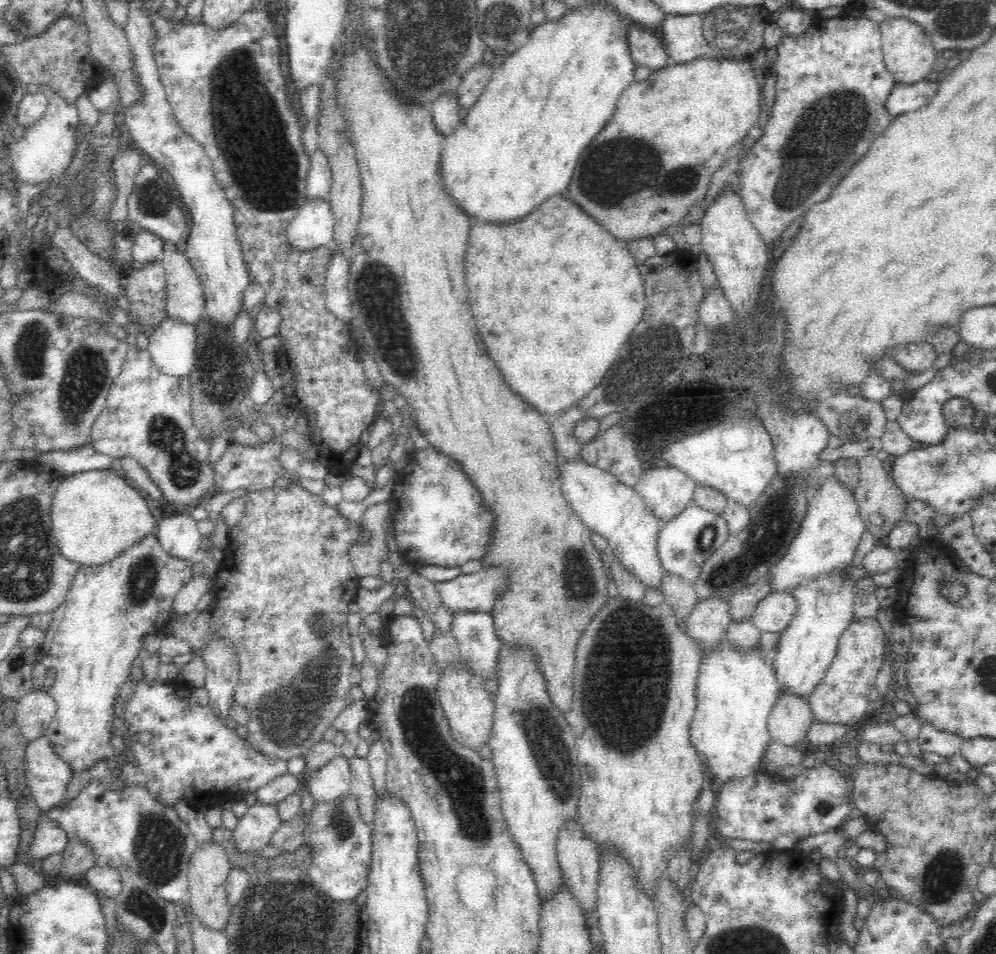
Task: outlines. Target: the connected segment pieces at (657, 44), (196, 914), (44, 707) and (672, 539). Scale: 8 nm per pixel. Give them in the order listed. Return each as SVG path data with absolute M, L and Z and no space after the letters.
M634 26L630 30L628 45L636 66L644 66L652 71L666 68L668 53L662 38L658 38L653 30L646 30L639 26Z
M218 843L208 844L209 846L199 847L194 851L188 870L189 890L187 902L189 912L203 928L222 932L228 928L230 920L230 903L225 890L225 884L231 870L231 865L226 855L226 850Z
M44 687L31 688L15 704L15 724L22 742L36 740L48 729L56 715L54 697Z
M694 500L687 502L686 508L673 519L663 522L658 532L657 553L661 566L673 578L680 576L693 584L699 564L710 556L713 550L721 547L729 535L730 527L723 514L717 514L709 508L699 506Z

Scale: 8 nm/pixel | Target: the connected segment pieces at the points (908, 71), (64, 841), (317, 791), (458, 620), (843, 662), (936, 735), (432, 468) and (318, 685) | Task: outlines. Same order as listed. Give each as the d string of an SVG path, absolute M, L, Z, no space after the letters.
M886 17L881 23L883 62L895 84L914 84L933 70L937 50L918 24L905 18Z
M46 812L39 820L34 832L31 856L33 860L42 860L50 854L62 853L69 842L68 833L58 825L58 822L46 816Z
M339 752L326 766L307 775L308 791L315 801L338 800L350 792L352 772L348 760Z
M458 609L452 613L451 632L456 637L459 654L486 681L493 698L493 672L500 646L491 612Z
M854 616L854 620L850 621L840 635L832 662L807 698L815 722L858 725L869 713L872 705L868 695L876 684L876 674L884 661L884 644L884 630L876 617Z
M921 720L918 734L918 743L923 752L940 754L940 756L946 758L958 753L965 741L956 734L937 730L934 726L928 724L927 720Z
M428 444L426 448L422 450L413 450L409 454L408 460L402 465L400 469L397 470L394 477L394 489L391 494L391 498L388 500L390 510L391 510L391 523L393 535L395 536L396 543L398 544L398 550L401 554L401 558L408 564L414 566L420 566L423 563L426 565L436 565L436 566L462 566L465 562L469 560L481 560L490 552L490 546L494 546L494 540L496 540L496 530L498 530L498 517L495 514L494 508L492 506L487 506L484 503L484 495L482 491L476 487L476 483L472 481L472 477L466 474L466 469L462 462L450 455L446 455L446 452L436 449L432 445Z
M292 480L286 488L280 486L272 486L264 490L248 491L245 495L244 516L240 522L234 527L228 528L229 545L225 551L226 560L218 564L217 572L214 579L215 600L212 605L210 629L216 631L216 635L224 635L224 637L232 637L234 639L234 647L238 649L240 655L240 678L235 686L233 698L238 705L244 707L248 712L248 741L251 745L263 752L267 756L275 756L284 760L291 760L294 757L303 757L308 748L316 742L320 742L324 738L324 734L331 727L336 716L344 710L348 704L346 699L349 698L351 682L348 682L348 664L344 658L340 658L340 650L338 652L330 652L332 656L320 658L324 652L328 652L328 638L332 638L332 630L338 628L347 628L347 615L349 614L348 605L355 600L356 591L359 587L359 576L356 574L353 566L350 564L348 557L348 548L352 544L357 543L358 530L360 524L358 522L350 522L346 520L338 511L337 507L330 507L324 504L321 496L312 494L297 482Z

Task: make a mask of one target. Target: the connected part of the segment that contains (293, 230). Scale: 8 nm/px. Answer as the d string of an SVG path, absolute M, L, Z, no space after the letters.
M328 198L307 199L288 224L289 242L297 250L312 250L333 243L335 225Z

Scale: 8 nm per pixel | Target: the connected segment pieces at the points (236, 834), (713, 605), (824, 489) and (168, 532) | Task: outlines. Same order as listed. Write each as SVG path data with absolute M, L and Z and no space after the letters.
M257 801L247 808L246 814L239 818L237 827L232 831L236 848L241 852L260 852L262 846L268 846L270 835L280 826L278 807L276 803Z
M710 597L698 600L684 623L688 633L702 641L702 654L705 655L714 643L725 637L730 626L729 599Z
M836 475L830 477L830 480L822 480L809 499L808 513L798 536L794 538L786 556L768 570L765 578L772 581L772 590L789 591L800 581L834 567L843 567L852 562L865 529L852 485L844 483Z
M162 514L156 522L154 533L168 553L190 559L201 548L199 526L190 514Z

